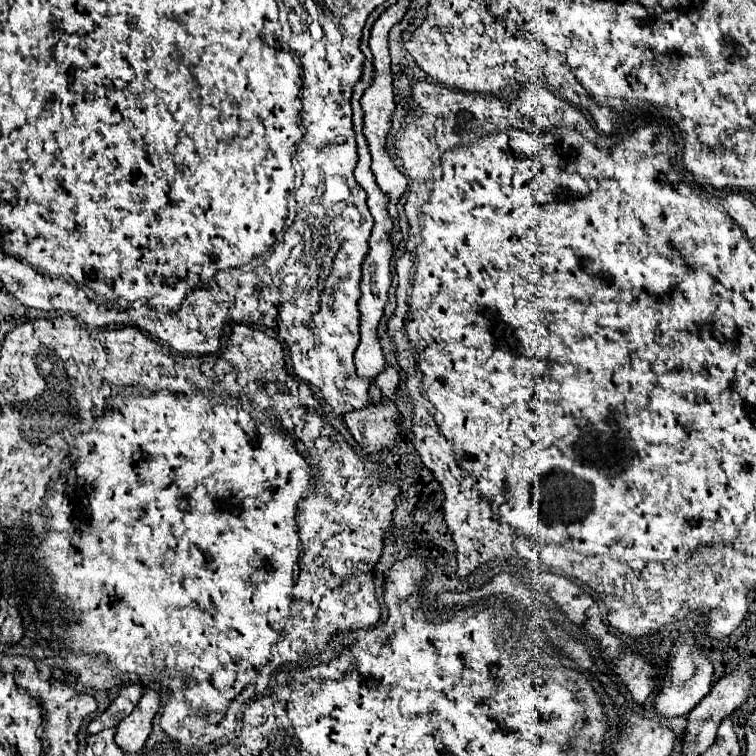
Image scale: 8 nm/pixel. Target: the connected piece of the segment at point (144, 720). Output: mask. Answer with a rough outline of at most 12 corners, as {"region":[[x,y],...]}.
{"region":[[144,692],[120,720],[114,740],[126,754],[142,750],[160,706],[158,692]]}

